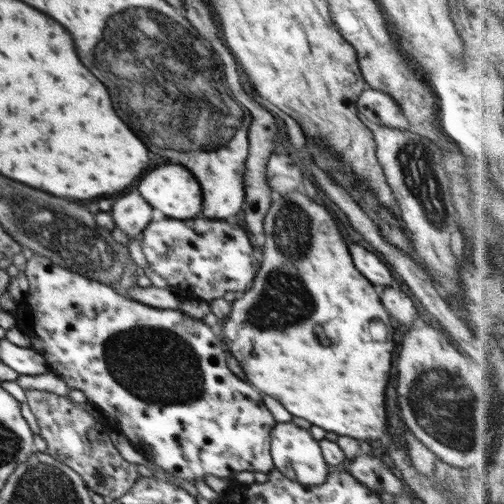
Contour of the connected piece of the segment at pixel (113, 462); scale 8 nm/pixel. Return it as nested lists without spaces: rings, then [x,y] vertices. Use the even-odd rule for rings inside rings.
[[[28,389],[25,393],[40,427],[39,434],[46,441],[46,452],[77,472],[90,490],[107,500],[118,499],[141,477],[137,465],[126,461],[110,441],[110,424],[96,419],[68,397],[38,389]]]

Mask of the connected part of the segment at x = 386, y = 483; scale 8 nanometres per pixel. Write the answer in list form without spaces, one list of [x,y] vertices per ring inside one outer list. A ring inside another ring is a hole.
[[[358,456],[352,464],[350,464],[349,474],[368,488],[376,492],[388,492],[391,495],[403,495],[404,484],[398,479],[390,467],[377,456]]]

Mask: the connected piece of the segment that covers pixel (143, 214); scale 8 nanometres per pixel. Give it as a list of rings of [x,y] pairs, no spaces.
[[[132,190],[126,196],[122,196],[120,200],[116,200],[116,204],[110,211],[115,227],[120,228],[129,241],[143,233],[148,223],[152,221],[150,204],[136,190]]]

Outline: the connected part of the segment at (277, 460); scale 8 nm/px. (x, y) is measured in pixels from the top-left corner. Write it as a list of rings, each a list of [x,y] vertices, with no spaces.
[[[291,422],[276,423],[272,428],[270,452],[273,458],[275,468],[290,480],[295,480],[305,486],[320,486],[326,482],[328,472],[328,463],[322,458],[318,442],[312,438],[310,430],[300,428]]]

